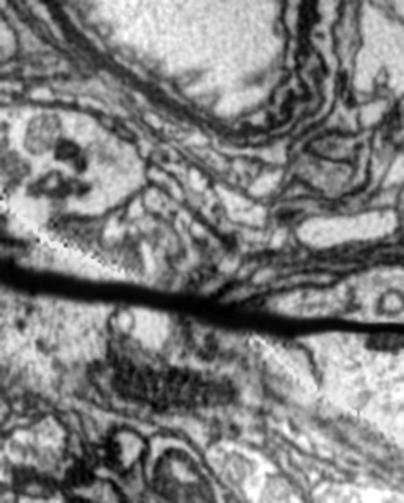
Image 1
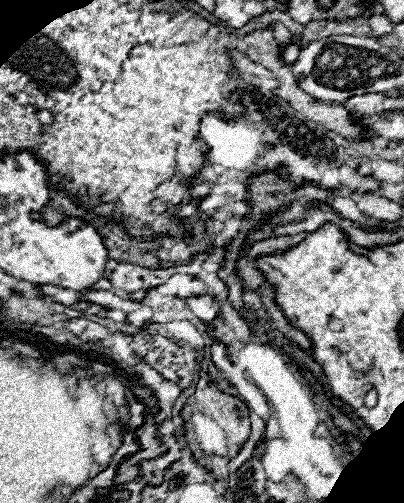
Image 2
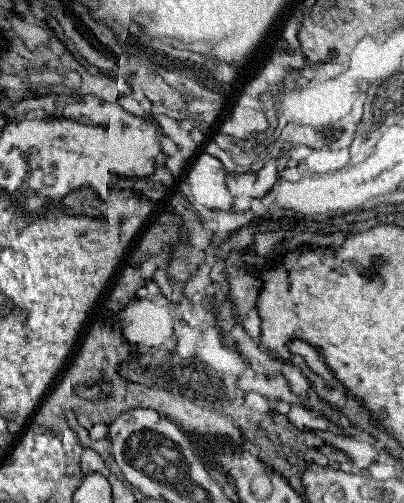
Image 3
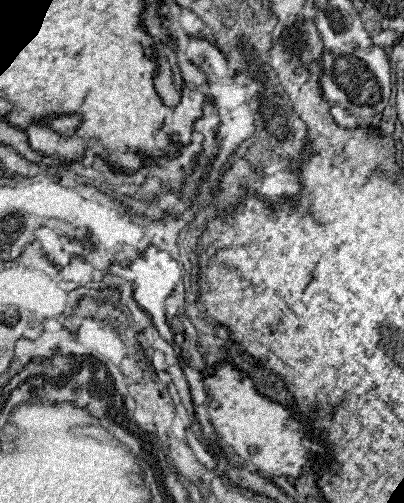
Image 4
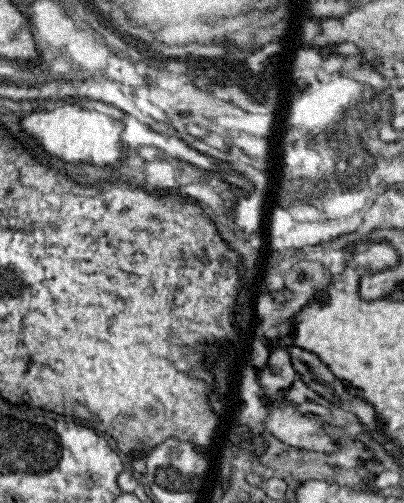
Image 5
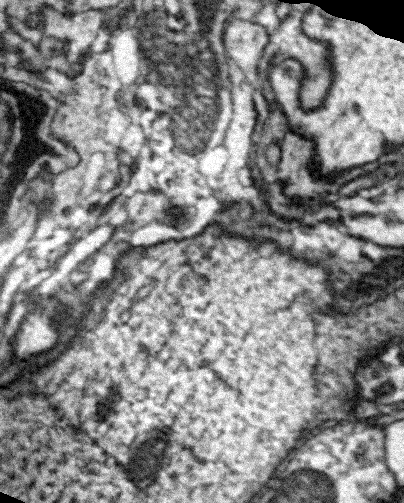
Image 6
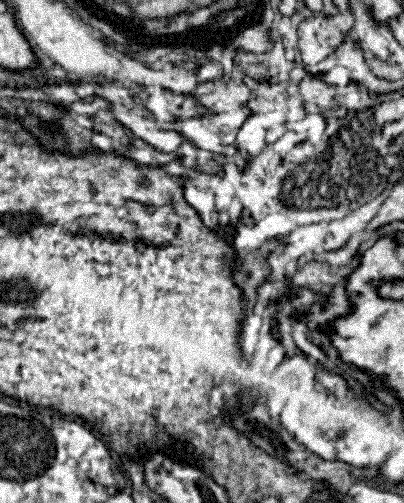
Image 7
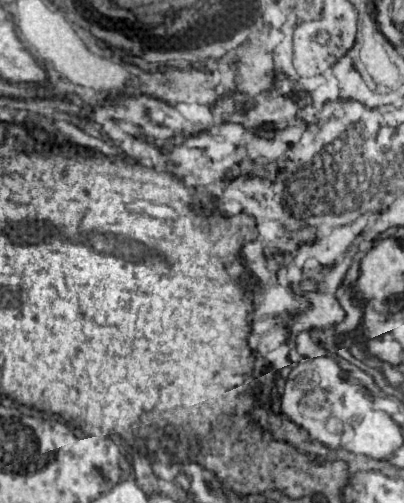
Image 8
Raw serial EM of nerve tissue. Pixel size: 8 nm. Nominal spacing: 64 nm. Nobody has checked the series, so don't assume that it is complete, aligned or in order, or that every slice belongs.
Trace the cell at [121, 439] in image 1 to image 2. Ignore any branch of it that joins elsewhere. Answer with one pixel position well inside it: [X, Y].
[290, 53]

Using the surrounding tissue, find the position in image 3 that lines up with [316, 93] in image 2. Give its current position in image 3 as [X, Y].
[154, 419]

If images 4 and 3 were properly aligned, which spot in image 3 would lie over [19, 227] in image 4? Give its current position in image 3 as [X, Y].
[357, 149]

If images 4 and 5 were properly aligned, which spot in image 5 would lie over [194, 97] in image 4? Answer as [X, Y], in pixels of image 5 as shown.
[274, 373]

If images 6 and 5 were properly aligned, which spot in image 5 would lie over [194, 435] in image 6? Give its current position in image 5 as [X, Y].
[40, 319]

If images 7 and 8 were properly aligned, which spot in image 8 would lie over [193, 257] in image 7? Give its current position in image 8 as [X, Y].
[191, 266]

